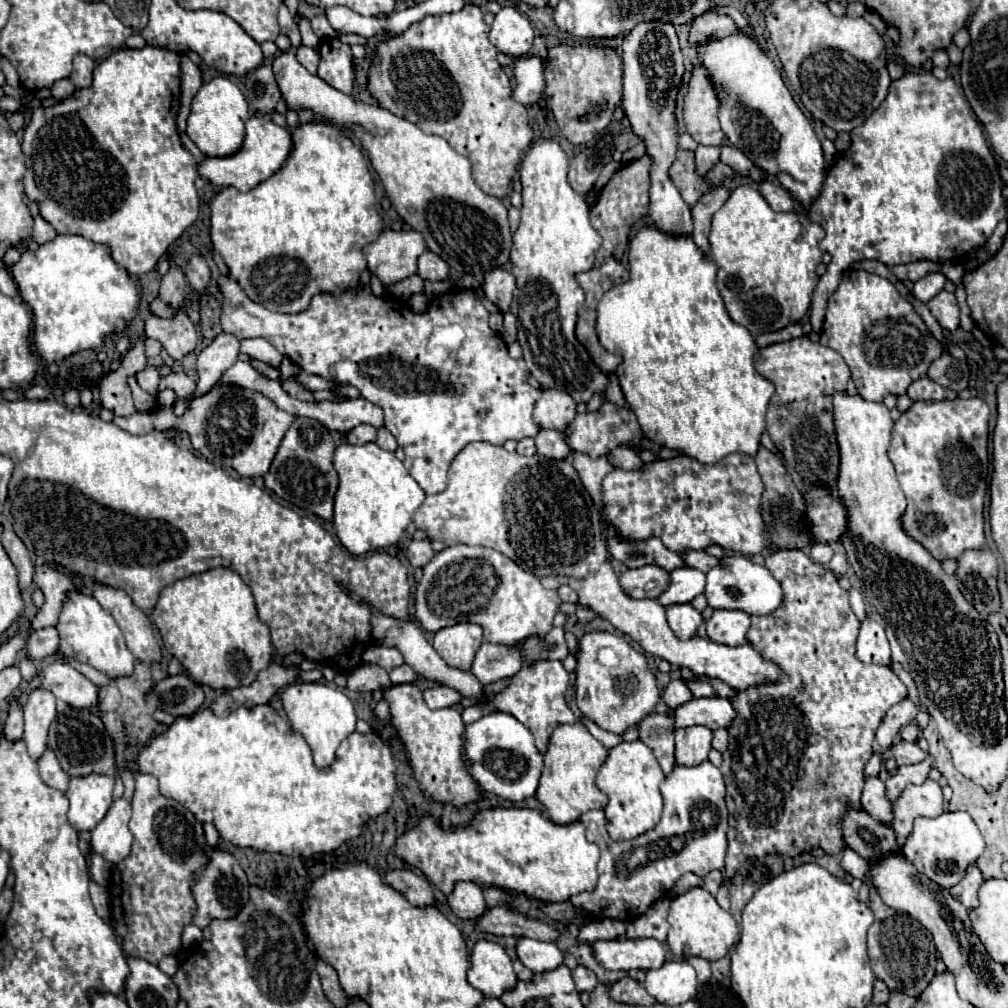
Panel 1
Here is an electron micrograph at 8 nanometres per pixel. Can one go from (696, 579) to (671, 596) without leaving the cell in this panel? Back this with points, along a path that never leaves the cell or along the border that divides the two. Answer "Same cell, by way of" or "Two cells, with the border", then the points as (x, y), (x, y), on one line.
Same cell, by way of (674, 592)

